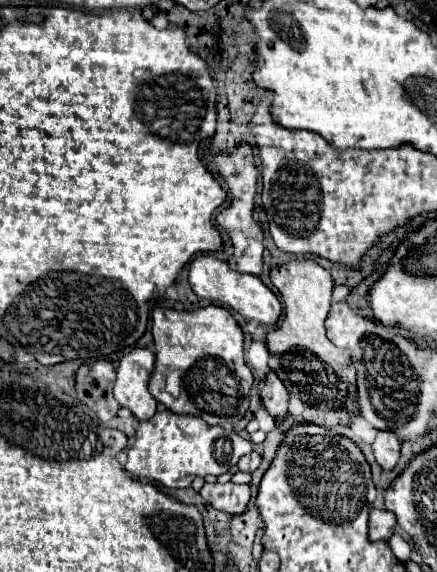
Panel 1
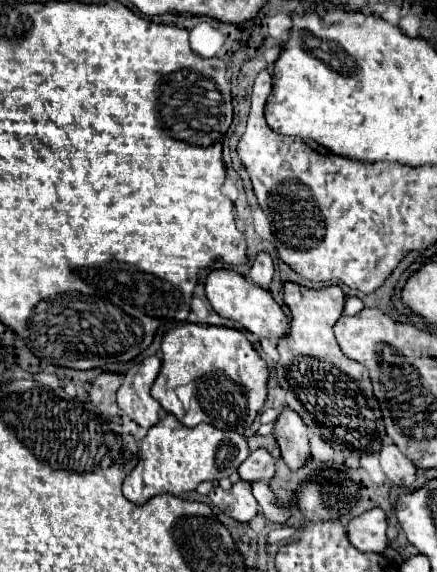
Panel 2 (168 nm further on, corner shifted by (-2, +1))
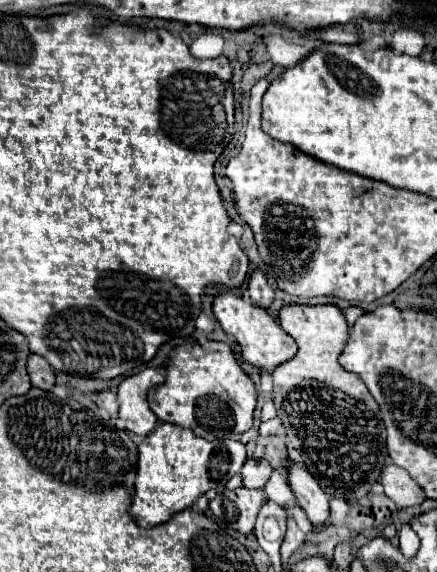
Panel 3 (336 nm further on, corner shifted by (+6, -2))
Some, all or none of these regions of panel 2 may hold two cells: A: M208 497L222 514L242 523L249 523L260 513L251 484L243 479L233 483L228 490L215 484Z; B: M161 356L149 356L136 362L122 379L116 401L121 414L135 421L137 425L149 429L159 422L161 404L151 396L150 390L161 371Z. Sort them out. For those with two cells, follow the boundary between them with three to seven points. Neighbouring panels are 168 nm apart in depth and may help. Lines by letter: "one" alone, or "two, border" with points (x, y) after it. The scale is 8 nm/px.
A: one
B: one

